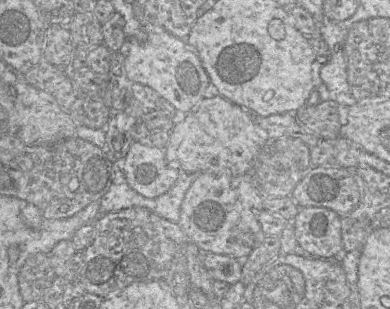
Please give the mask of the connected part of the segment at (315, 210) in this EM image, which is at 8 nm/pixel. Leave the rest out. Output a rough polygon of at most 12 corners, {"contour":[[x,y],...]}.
{"contour":[[303,207],[292,221],[298,244],[321,259],[343,251],[341,217]]}

